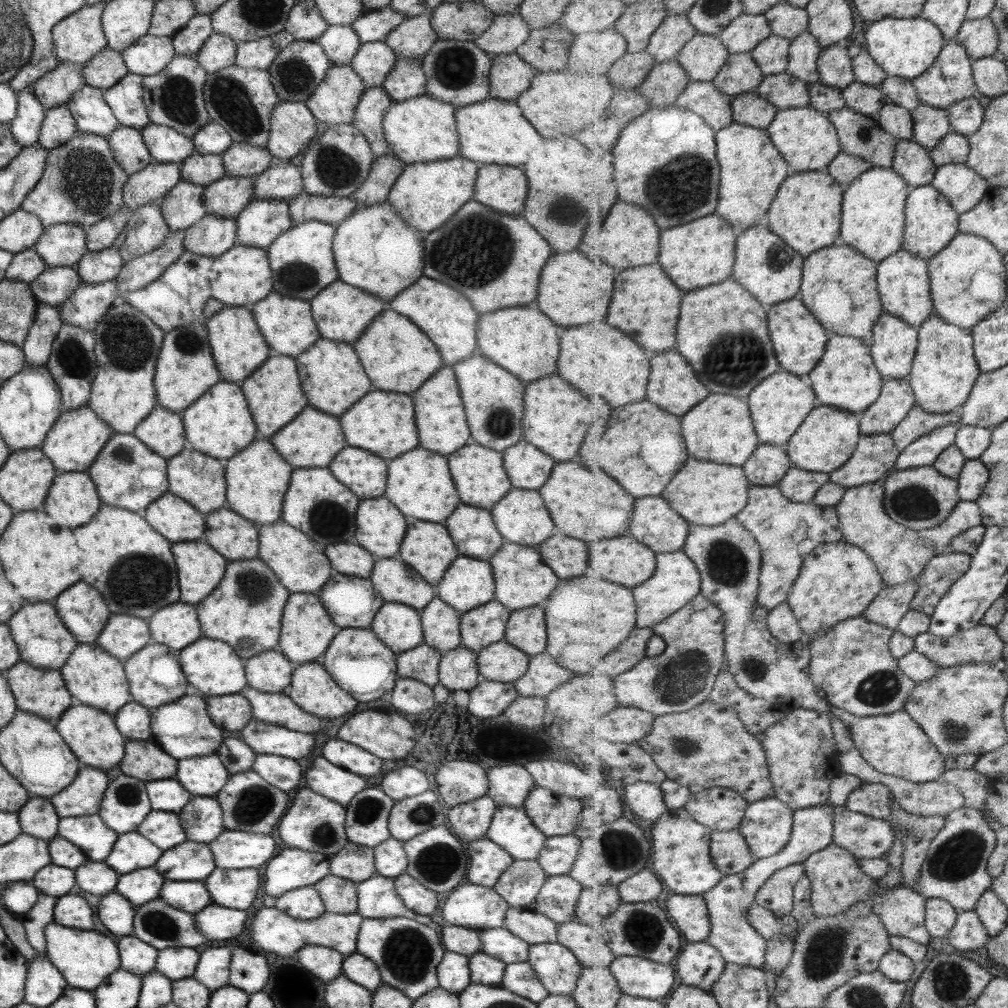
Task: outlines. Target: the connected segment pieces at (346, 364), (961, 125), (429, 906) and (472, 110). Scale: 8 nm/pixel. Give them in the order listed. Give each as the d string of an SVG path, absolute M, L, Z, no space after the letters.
M319 338L295 357L297 376L299 376L301 390L303 390L309 406L313 406L325 414L339 416L351 404L355 404L361 396L369 392L371 384L369 384L363 368L359 366L359 360L351 346L352 344L349 343Z
M974 97L955 103L946 110L952 122L952 128L957 133L969 137L981 130L986 109Z
M406 873L393 879L393 884L405 908L411 909L411 912L421 914L421 916L431 916L433 910L437 908L436 893L423 888Z
M487 97L482 102L455 108L454 119L458 135L458 156L475 162L477 166L497 164L520 168L533 140L541 140L541 136L521 115L519 106L514 102Z

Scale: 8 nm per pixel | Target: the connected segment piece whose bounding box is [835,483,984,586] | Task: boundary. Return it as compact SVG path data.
M869 483L861 487L848 488L841 502L835 507L844 531L844 540L865 549L876 561L885 585L888 586L903 585L907 581L918 579L934 556L949 550L956 536L984 524L980 504L977 501L961 500L944 523L935 528L913 530L899 524L888 515L884 505L884 494L885 487L881 484Z

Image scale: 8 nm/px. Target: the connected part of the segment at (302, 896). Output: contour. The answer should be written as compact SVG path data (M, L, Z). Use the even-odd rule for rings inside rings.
M312 886L296 888L283 893L274 902L274 907L287 916L299 920L311 920L324 913L322 900Z

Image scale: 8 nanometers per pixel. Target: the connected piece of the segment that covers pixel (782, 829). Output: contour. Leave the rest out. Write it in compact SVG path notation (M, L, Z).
M776 796L750 802L738 828L757 859L783 851L793 829L794 810Z

